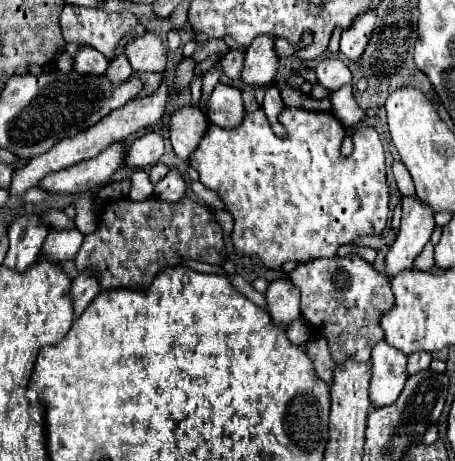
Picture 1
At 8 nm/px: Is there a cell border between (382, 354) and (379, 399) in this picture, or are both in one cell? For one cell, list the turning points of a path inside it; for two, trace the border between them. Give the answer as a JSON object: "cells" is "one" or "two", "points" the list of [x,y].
{"cells":"one","points":[[383,392]]}

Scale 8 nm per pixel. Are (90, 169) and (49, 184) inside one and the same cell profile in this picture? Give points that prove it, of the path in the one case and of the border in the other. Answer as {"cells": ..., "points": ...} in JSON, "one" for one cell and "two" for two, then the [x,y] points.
{"cells":"one","points":[[49,181]]}

